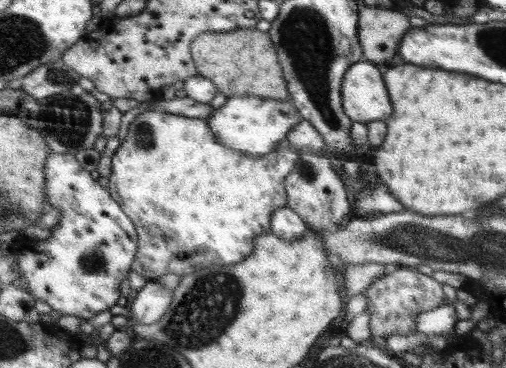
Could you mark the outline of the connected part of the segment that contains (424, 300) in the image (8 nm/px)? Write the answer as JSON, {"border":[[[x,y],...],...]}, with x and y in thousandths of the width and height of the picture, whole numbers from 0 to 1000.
{"border":[[[796,720],[769,723],[767,739],[755,745],[715,793],[725,813],[721,845],[731,851],[731,897],[739,916],[767,916],[771,908],[804,910],[822,897],[822,867],[838,848],[870,834],[877,815],[874,769],[854,761],[852,750],[830,745],[820,726]]]}

